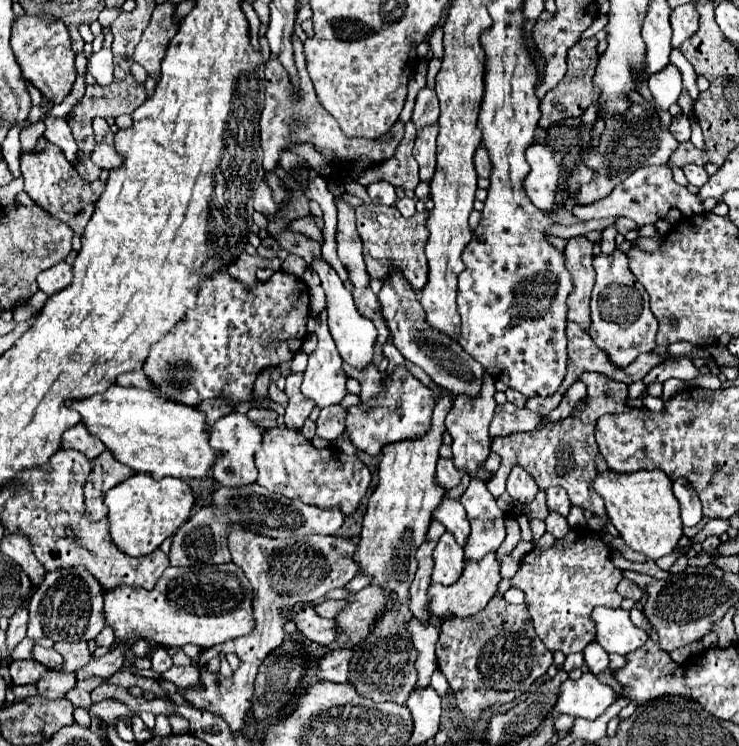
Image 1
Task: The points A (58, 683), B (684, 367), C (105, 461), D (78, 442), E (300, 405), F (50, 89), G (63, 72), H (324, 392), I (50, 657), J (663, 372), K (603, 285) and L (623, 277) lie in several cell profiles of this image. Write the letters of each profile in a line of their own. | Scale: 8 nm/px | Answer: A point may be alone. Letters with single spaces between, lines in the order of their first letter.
A
B J
C
D
E
F G
H
I
K L

